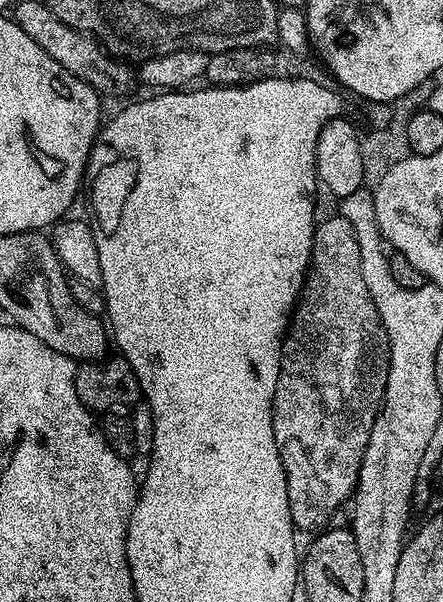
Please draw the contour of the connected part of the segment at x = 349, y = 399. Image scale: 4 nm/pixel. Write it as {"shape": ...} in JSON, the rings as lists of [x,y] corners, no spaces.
{"shape":[[[332,213],[315,228],[311,266],[283,341],[283,360],[271,406],[275,440],[287,478],[291,519],[296,528],[322,528],[327,525],[322,523],[329,522],[331,514],[354,496],[365,449],[383,405],[390,368],[391,342],[361,273],[354,227],[342,215]]]}

